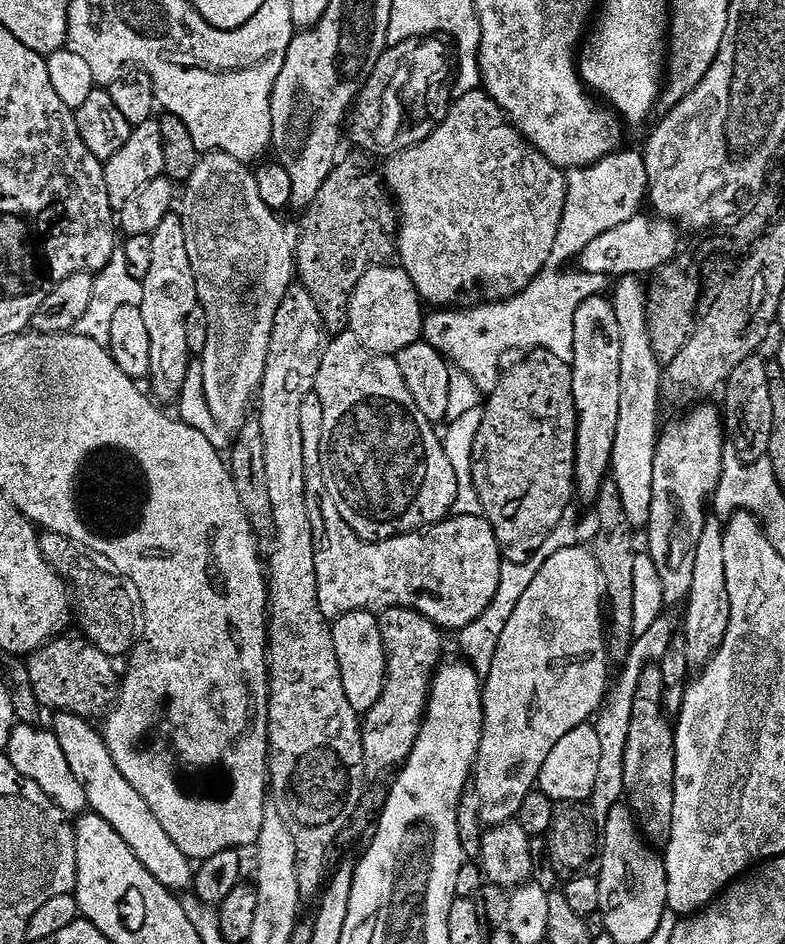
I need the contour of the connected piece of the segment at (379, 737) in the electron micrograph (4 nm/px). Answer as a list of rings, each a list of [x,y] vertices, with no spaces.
[[[385,608],[378,616],[382,630],[382,642],[388,655],[388,673],[384,679],[382,698],[374,702],[368,712],[363,713],[360,733],[362,734],[362,754],[364,766],[369,773],[388,772],[399,769],[407,760],[418,742],[420,726],[424,723],[424,714],[428,711],[428,696],[432,693],[432,678],[441,667],[440,655],[444,652],[444,640],[441,629],[430,618],[418,614],[409,608]]]

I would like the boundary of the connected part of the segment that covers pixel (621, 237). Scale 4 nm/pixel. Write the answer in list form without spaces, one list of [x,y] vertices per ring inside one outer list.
[[[647,215],[635,216],[630,218],[630,222],[622,222],[618,226],[614,226],[612,230],[606,230],[604,234],[598,234],[598,238],[594,238],[594,242],[590,242],[590,246],[586,246],[586,250],[580,252],[578,257],[579,271],[609,278],[619,278],[645,274],[644,272],[652,274],[659,270],[663,264],[669,264],[681,251],[680,236],[676,233],[678,231],[677,225],[673,221],[653,218],[651,215],[648,215],[648,217]]]

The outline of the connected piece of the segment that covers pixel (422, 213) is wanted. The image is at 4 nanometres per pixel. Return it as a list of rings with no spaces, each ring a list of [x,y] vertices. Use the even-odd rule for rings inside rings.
[[[487,91],[468,92],[465,96],[457,95],[453,99],[446,118],[422,142],[410,146],[406,150],[387,157],[385,168],[382,168],[382,179],[388,185],[393,201],[398,209],[398,260],[405,274],[414,282],[421,301],[428,306],[452,306],[459,298],[460,292],[467,288],[481,288],[488,298],[507,298],[516,296],[530,282],[549,267],[554,250],[554,238],[558,238],[558,226],[562,226],[562,210],[566,206],[566,186],[568,177],[561,169],[548,161],[537,148],[512,124],[505,112],[494,102]]]

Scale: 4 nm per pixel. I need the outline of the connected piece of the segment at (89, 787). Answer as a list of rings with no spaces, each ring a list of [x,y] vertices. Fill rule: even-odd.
[[[62,712],[50,724],[50,730],[58,738],[58,746],[62,746],[62,754],[66,754],[66,762],[70,762],[70,770],[74,770],[74,778],[82,782],[86,790],[89,809],[95,815],[101,816],[114,830],[118,830],[118,838],[134,850],[134,858],[150,870],[150,874],[161,886],[173,894],[191,889],[194,875],[193,861],[188,859],[178,846],[174,846],[174,838],[162,830],[162,822],[154,818],[154,810],[146,806],[146,798],[122,778],[122,770],[114,766],[114,758],[110,750],[104,745],[103,735],[98,731],[95,723],[89,722],[83,716],[75,716],[72,712]]]

